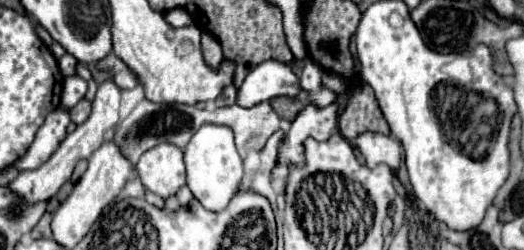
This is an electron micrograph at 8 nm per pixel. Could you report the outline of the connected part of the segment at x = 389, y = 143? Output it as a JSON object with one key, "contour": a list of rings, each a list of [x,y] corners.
{"contour":[[[362,133],[362,137],[356,137],[356,147],[370,167],[386,163],[390,169],[396,171],[402,163],[402,145],[390,135]]]}

